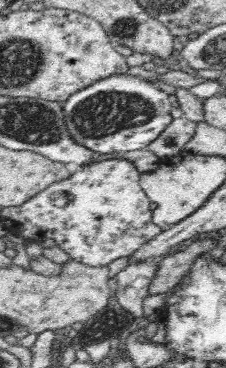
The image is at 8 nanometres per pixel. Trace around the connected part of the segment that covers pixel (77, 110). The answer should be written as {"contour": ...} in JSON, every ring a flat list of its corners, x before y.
{"contour":[[116,74,74,92,63,104,66,128,74,141,100,154,142,150,175,120,170,95,140,77]]}

